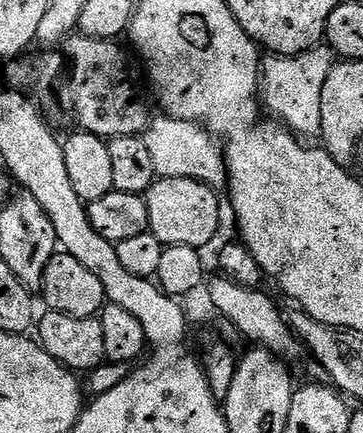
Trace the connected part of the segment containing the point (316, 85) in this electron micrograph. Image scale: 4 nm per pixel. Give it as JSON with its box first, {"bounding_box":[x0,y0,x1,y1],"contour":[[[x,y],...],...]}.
{"bounding_box":[262,45,334,136],"contour":[[[327,45],[312,47],[309,51],[303,51],[297,55],[273,55],[269,54],[262,63],[262,103],[265,108],[273,111],[275,118],[283,126],[297,136],[320,135],[322,125],[322,85],[326,85],[326,77],[332,72],[334,56],[332,48]]]}

